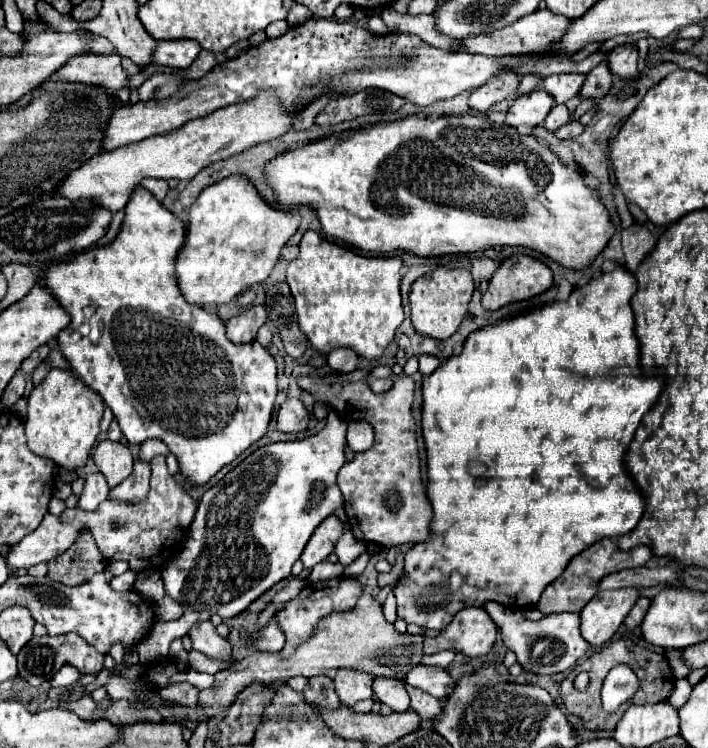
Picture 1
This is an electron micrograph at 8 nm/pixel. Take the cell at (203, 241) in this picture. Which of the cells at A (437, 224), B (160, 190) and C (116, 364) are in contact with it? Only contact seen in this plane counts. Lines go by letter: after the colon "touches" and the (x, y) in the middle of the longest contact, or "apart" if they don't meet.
A: touches (284, 212)
B: apart
C: touches (176, 279)

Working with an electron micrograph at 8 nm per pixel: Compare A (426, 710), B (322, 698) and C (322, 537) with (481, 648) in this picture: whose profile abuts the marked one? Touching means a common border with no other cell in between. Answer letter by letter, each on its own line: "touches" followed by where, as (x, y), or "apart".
A: apart
B: apart
C: apart

